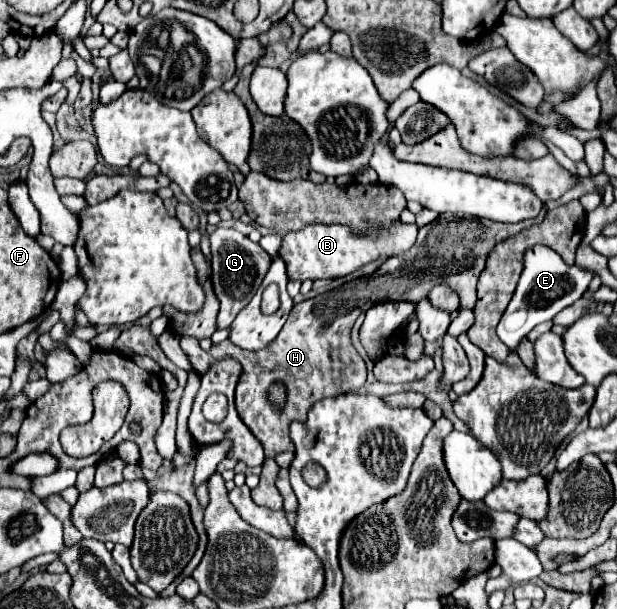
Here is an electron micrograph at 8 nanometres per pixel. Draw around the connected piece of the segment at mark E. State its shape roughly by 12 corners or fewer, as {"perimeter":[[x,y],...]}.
{"perimeter":[[528,249],[498,323],[514,351],[534,325],[586,293],[594,273]]}

